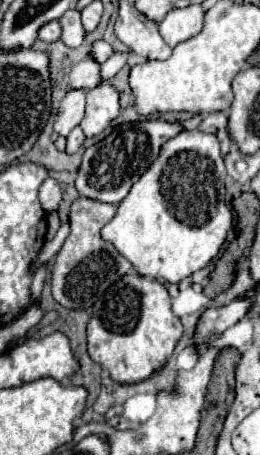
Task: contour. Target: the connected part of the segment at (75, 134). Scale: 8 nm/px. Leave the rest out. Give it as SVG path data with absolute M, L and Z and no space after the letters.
M75 127L69 135L67 135L67 153L77 153L81 149L85 141L85 133L81 127Z

